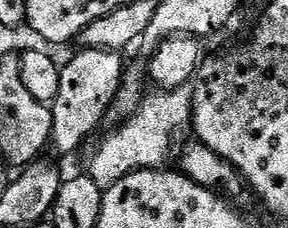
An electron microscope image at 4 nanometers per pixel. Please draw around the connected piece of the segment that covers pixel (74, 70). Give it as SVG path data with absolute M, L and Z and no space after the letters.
M82 47L80 49L81 53L78 56L73 56L69 61L64 61L63 67L61 69L61 77L59 78L59 94L56 98L54 98L53 103L51 105L53 109L53 135L51 137L52 147L55 149L58 148L61 152L77 152L81 148L81 143L84 142L85 139L88 138L89 135L92 134L93 131L97 128L97 123L100 125L102 121L104 121L105 115L107 114L107 110L111 106L111 102L115 98L115 94L121 88L121 75L125 72L127 64L126 61L121 61L123 58L121 52L109 52L105 48L86 48Z

